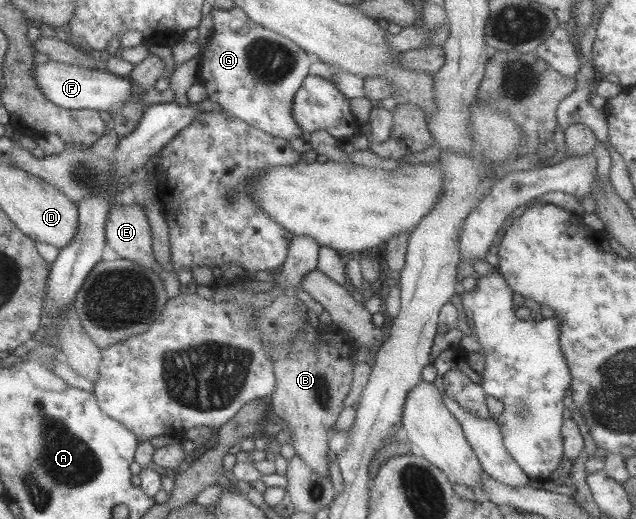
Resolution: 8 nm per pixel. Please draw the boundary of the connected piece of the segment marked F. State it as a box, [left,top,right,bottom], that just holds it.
[33,61,133,112]

